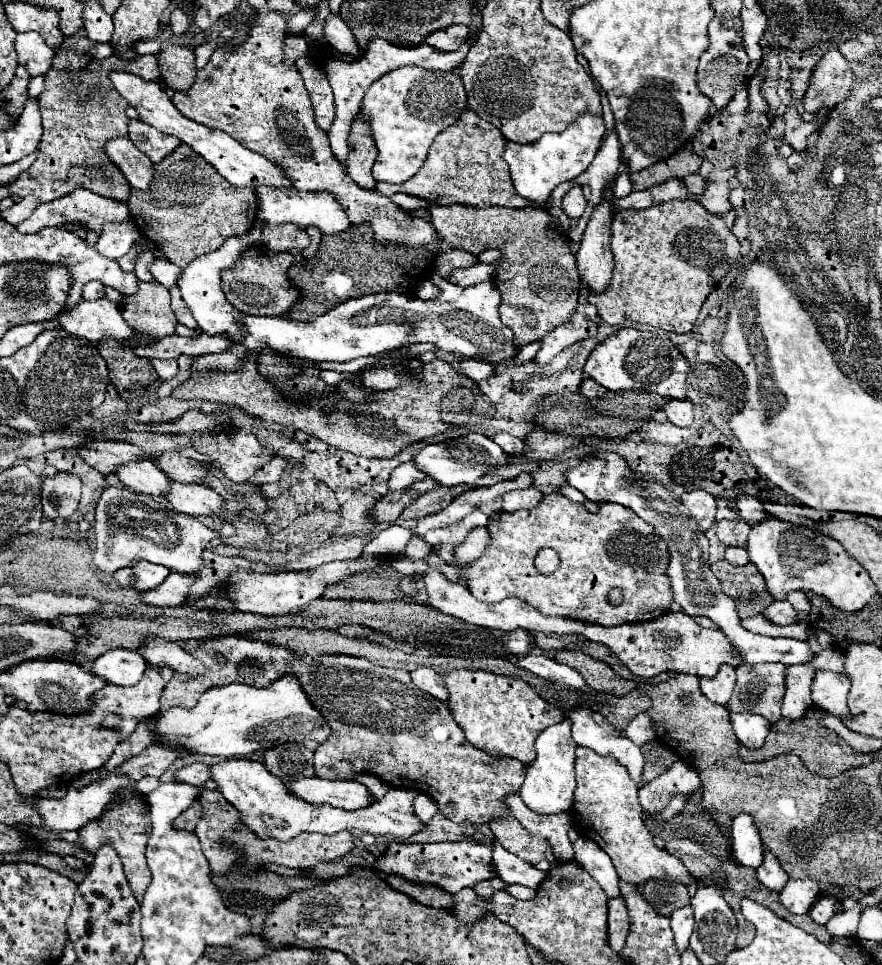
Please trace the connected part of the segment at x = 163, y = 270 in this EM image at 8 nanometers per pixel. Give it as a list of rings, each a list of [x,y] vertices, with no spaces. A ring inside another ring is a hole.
[[[156,259],[150,267],[150,273],[154,275],[156,281],[160,281],[166,289],[172,289],[178,285],[178,277],[182,275],[182,269],[170,263],[168,259]]]

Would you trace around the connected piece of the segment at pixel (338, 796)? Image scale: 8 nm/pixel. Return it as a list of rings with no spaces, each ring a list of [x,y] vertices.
[[[322,777],[298,779],[288,783],[294,795],[308,799],[308,803],[328,803],[342,809],[364,809],[376,803],[370,789],[360,781],[330,781]]]

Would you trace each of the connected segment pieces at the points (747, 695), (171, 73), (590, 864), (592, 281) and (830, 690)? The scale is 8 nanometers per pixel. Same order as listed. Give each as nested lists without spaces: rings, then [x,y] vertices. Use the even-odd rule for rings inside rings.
[[[784,663],[736,667],[736,687],[726,707],[736,713],[758,713],[768,721],[778,721],[786,693],[786,669],[788,665]]]
[[[168,45],[160,51],[162,79],[170,89],[186,91],[196,81],[196,55],[190,47]]]
[[[580,837],[574,843],[574,861],[582,865],[584,871],[590,873],[600,883],[600,887],[604,887],[608,897],[620,895],[620,889],[618,889],[620,877],[614,871],[612,859],[606,855],[606,851],[600,851],[596,843],[590,843],[590,839]]]
[[[604,191],[604,201],[594,207],[592,217],[584,229],[580,249],[576,253],[580,281],[592,293],[604,293],[612,279],[612,253],[610,253],[610,203],[612,191]]]
[[[816,671],[812,683],[812,701],[832,713],[838,719],[848,719],[850,711],[846,705],[846,696],[849,692],[850,681],[842,673],[832,671]]]

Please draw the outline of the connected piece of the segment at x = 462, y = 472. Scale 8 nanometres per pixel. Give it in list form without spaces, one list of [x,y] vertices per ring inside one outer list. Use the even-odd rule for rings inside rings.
[[[468,433],[464,437],[428,445],[414,453],[414,463],[426,471],[432,479],[436,479],[444,487],[456,487],[456,485],[474,485],[480,477],[484,477],[488,471],[510,463],[510,455],[502,451],[500,445],[496,445],[490,437],[480,435],[480,433]]]

